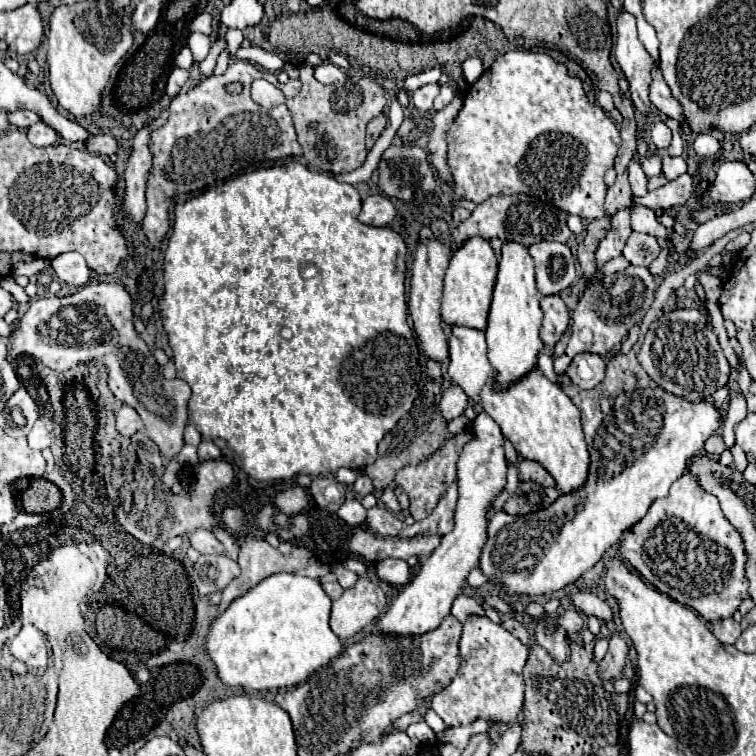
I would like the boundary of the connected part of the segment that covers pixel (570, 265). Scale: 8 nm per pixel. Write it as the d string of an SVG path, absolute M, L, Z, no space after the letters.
M542 240L538 244L532 244L528 250L530 256L534 258L536 284L540 294L552 296L570 288L576 274L574 274L574 258L566 244Z

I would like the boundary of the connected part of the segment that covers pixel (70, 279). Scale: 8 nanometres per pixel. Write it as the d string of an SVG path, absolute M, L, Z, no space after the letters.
M64 252L52 260L52 268L58 280L70 286L84 286L90 280L90 268L78 252Z

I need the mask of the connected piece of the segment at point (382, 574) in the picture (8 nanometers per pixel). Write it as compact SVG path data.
M386 558L386 560L378 562L376 574L378 574L380 580L394 584L394 586L402 586L410 580L408 564L404 560L398 560L398 558Z

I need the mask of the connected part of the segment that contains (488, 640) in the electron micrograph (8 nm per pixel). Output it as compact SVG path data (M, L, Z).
M470 614L464 622L458 650L460 672L446 688L432 694L432 710L448 726L466 726L480 718L490 718L494 726L514 724L524 704L522 668L528 658L528 648L500 624L494 624L490 618Z

